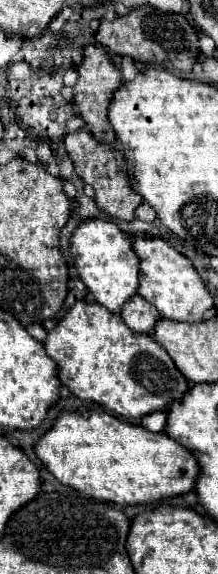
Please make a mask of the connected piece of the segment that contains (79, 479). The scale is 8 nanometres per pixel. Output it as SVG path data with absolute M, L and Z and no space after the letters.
M92 409L88 419L72 411L60 413L52 429L36 443L36 453L60 483L96 501L116 505L146 505L190 493L200 475L196 457L184 445L166 437L166 433L152 433L102 409Z

